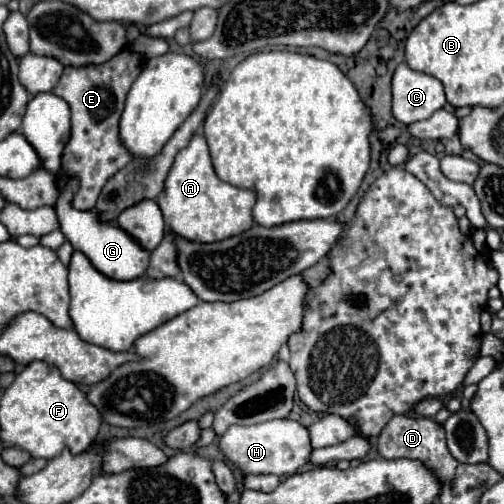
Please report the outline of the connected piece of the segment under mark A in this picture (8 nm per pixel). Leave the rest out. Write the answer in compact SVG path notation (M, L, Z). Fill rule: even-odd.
M194 135L190 145L178 151L166 177L164 191L156 197L156 201L164 213L166 225L178 237L186 237L186 241L214 243L244 233L254 225L252 207L256 203L256 193L252 189L238 189L216 177L206 139L202 135Z

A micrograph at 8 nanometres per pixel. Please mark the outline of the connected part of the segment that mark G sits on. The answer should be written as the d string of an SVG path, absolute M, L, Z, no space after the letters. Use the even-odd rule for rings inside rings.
M60 173L58 181L62 181L62 187L60 187L60 199L54 209L60 219L60 231L72 243L72 247L82 251L90 259L90 263L110 279L130 281L142 277L146 273L150 253L146 253L146 249L142 249L142 245L138 245L138 241L134 241L134 237L130 237L124 229L118 229L116 223L106 225L106 221L98 221L96 209L80 211L74 209L74 205L70 205L70 197L74 197L74 189L76 189L76 177L66 177L66 173Z

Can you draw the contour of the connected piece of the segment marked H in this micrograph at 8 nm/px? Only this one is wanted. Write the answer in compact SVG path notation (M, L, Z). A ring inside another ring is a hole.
M286 419L286 421L266 421L250 427L232 425L220 437L220 451L230 463L240 467L242 473L274 473L282 477L300 471L310 461L312 445L308 429L298 421Z

